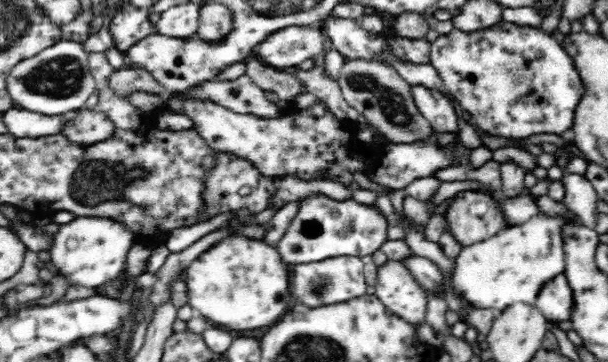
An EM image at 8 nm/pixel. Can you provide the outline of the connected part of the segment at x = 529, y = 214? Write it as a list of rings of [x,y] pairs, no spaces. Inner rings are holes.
[[[477,188],[477,191],[489,195],[489,197],[499,201],[503,219],[505,219],[505,226],[517,226],[525,224],[529,218],[533,218],[535,214],[539,214],[540,210],[533,199],[533,195],[519,195],[515,198],[507,198],[499,193],[489,190],[489,188]]]

